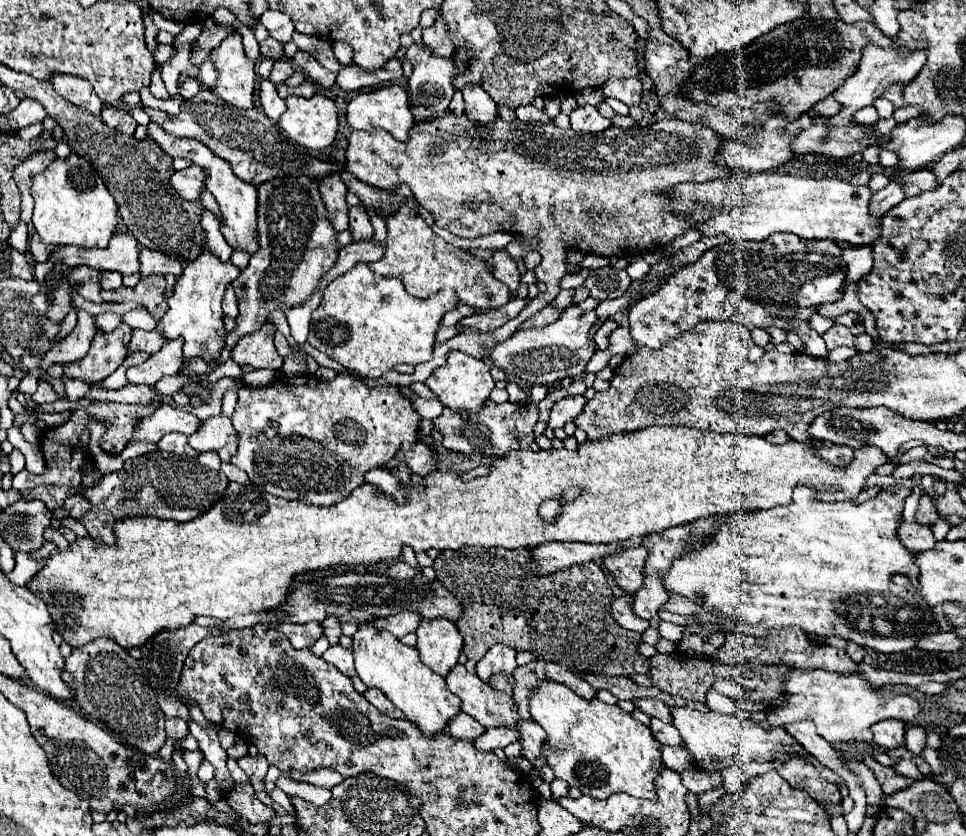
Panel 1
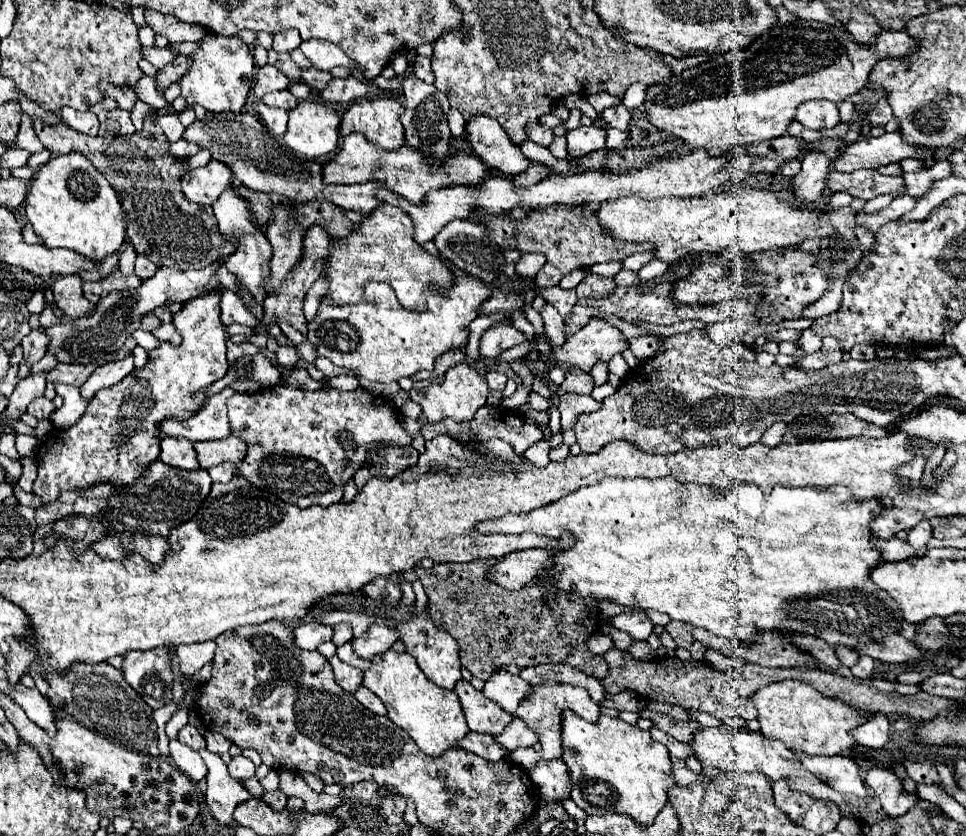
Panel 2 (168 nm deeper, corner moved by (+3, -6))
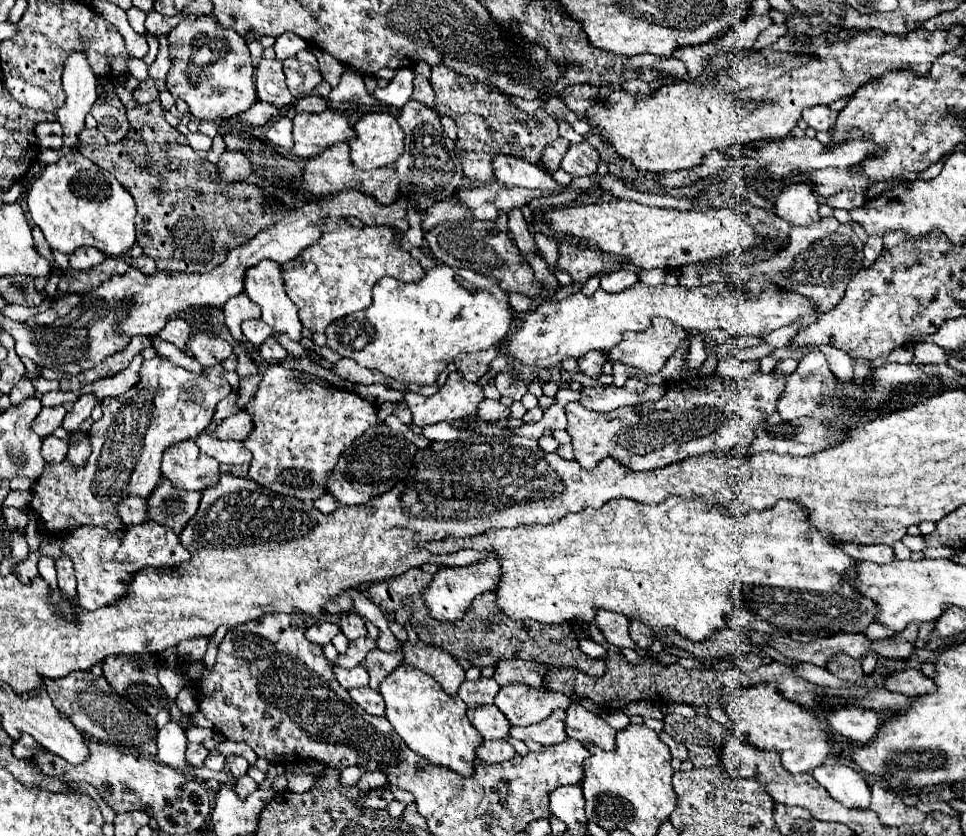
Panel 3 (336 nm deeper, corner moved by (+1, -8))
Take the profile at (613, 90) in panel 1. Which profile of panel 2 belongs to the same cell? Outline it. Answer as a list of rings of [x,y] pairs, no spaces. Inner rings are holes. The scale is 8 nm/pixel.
[[[600,93],[600,95],[592,95],[592,97],[588,97],[588,103],[596,109],[598,115],[602,115],[604,109],[620,105],[620,99],[618,99],[618,97],[612,97],[612,95],[606,95],[606,93]]]

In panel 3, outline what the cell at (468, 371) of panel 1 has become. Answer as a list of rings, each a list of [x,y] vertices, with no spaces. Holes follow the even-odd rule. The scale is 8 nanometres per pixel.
[[[450,373],[446,383],[432,397],[418,393],[404,393],[404,403],[412,411],[412,423],[426,427],[440,421],[456,421],[476,415],[478,403],[484,399],[478,383],[466,381],[460,373]]]

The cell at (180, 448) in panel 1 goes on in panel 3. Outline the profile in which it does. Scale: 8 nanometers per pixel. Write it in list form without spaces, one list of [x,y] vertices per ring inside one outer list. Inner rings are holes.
[[[186,441],[166,449],[162,459],[162,475],[176,489],[202,493],[218,483],[220,471],[216,459],[202,455],[194,441]]]

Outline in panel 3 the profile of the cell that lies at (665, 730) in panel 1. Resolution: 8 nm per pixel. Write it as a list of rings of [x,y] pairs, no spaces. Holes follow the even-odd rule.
[[[660,733],[660,739],[670,747],[670,755],[672,755],[672,757],[676,757],[676,759],[680,759],[680,761],[686,761],[686,759],[688,759],[688,749],[686,749],[684,745],[676,743],[668,733]]]

